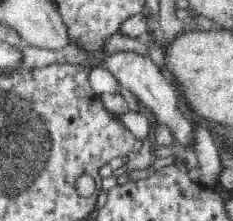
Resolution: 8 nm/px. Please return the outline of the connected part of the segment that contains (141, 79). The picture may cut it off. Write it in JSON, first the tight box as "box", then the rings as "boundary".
{"box":[104,50,194,150],"boundary":[[[118,50],[114,54],[106,54],[106,64],[104,66],[110,70],[114,77],[122,86],[125,86],[136,96],[141,108],[146,108],[154,114],[154,118],[163,124],[174,137],[174,145],[182,146],[189,150],[194,150],[194,126],[178,108],[178,95],[172,85],[173,81],[164,69],[148,58],[140,58],[140,53],[132,54],[132,51]]]}

